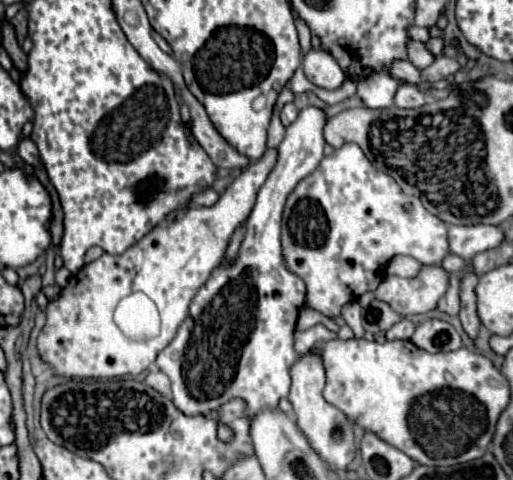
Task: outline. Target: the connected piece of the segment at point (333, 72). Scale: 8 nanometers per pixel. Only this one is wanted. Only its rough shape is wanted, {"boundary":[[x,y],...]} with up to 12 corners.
{"boundary":[[322,48],[304,54],[306,78],[320,88],[338,88],[346,78]]}

